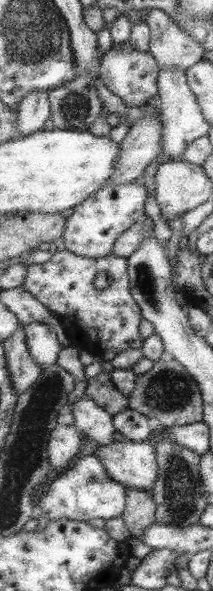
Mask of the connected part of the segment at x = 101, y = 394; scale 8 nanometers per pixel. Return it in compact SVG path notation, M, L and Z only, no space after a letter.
M102 371L89 380L86 395L107 409L112 416L131 407L130 397L118 390L111 377L111 372Z

